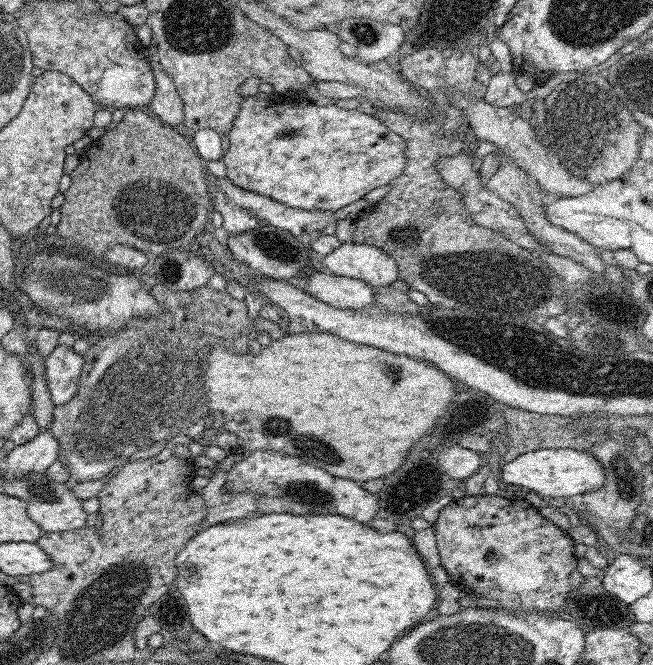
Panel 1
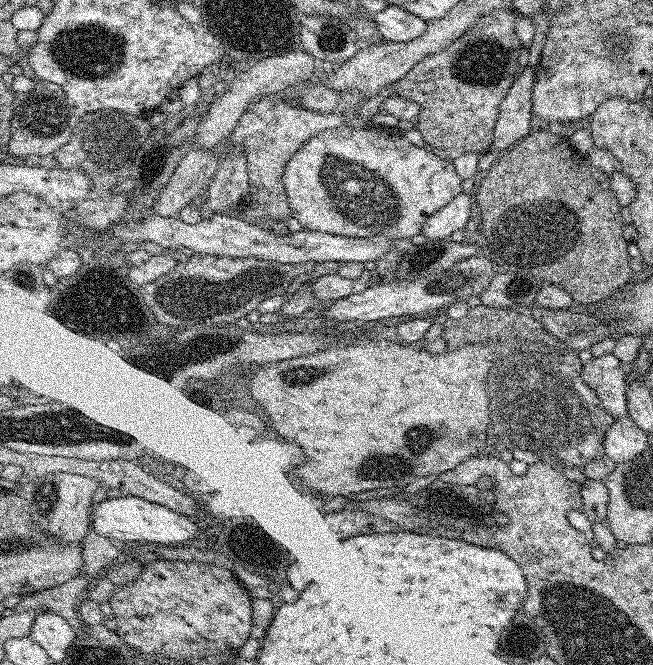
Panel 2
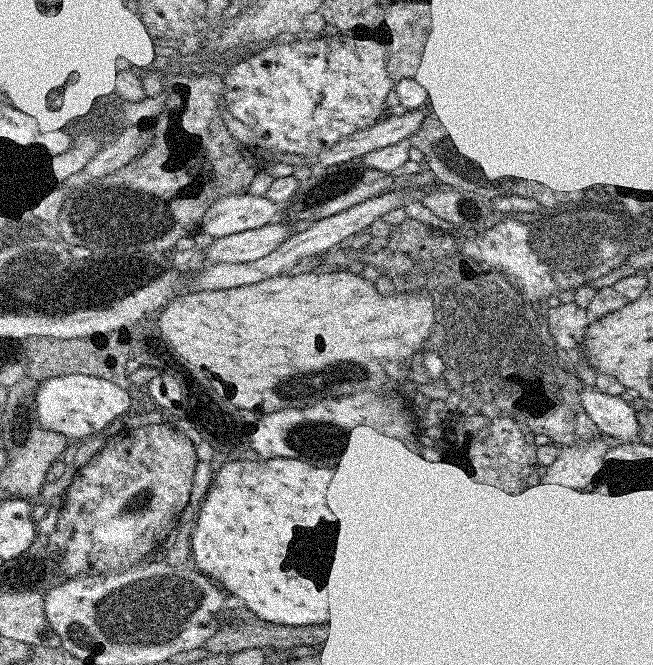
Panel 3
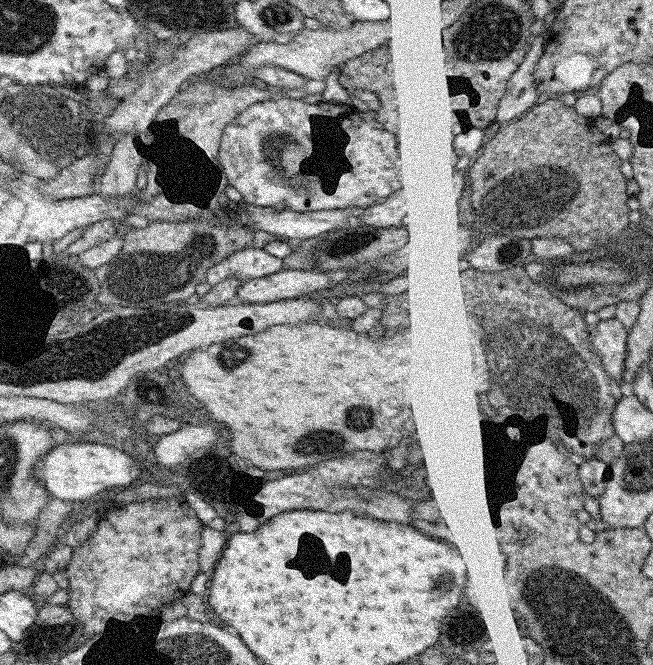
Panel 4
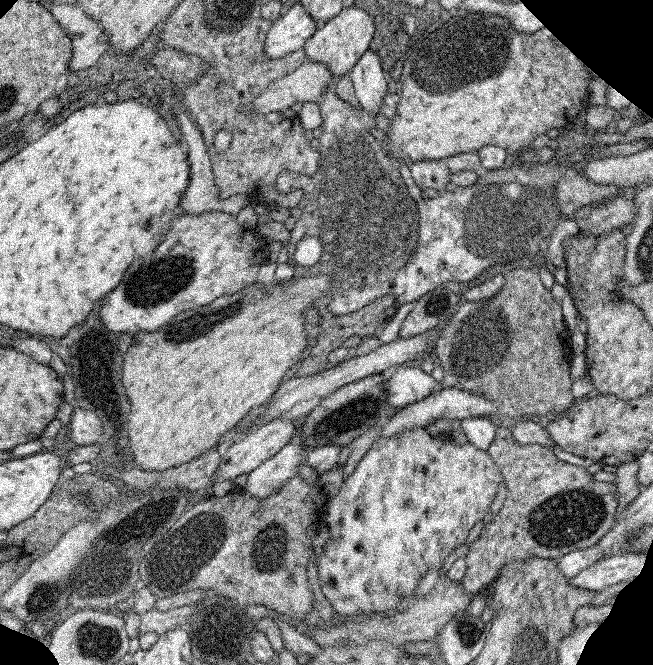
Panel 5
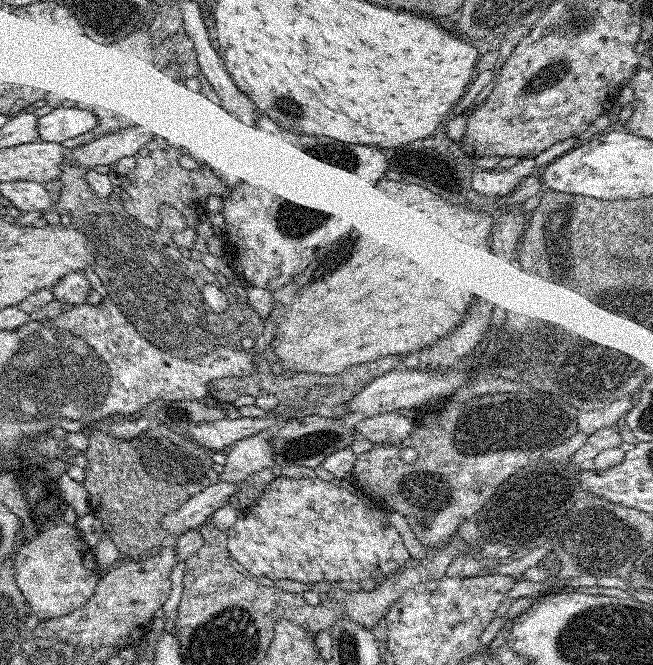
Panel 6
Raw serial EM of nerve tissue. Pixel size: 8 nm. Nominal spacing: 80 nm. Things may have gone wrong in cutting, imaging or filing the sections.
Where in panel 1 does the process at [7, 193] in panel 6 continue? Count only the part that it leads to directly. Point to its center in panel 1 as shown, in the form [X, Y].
[33, 458]

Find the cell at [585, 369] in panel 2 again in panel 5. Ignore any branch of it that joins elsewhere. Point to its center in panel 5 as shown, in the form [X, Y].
[431, 174]

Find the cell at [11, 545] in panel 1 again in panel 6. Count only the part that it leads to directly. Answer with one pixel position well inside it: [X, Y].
[59, 125]

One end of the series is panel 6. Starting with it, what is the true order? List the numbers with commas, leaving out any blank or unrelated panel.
6, 5, 3, 1, 4, 2

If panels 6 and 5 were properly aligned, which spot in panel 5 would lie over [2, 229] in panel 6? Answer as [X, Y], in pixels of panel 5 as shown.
[410, 86]

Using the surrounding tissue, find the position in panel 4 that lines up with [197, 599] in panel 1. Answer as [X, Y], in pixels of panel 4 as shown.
[437, 617]

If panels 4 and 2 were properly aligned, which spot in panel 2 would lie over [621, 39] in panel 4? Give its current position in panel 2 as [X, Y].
[614, 69]

